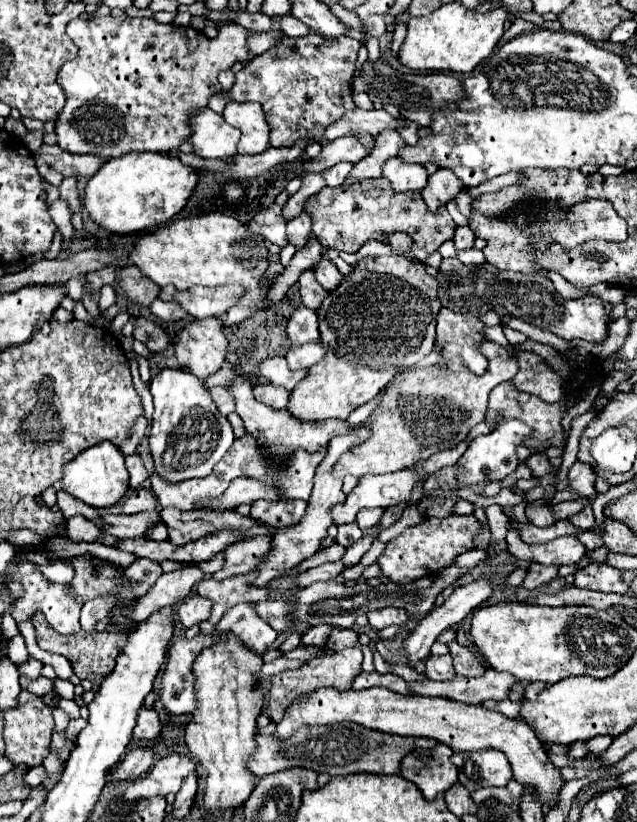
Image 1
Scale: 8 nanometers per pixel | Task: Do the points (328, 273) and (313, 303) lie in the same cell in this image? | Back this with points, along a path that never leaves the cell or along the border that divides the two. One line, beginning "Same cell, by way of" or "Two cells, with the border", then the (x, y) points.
Two cells, with the border (314, 271), (314, 274), (316, 275), (316, 280), (329, 293)

